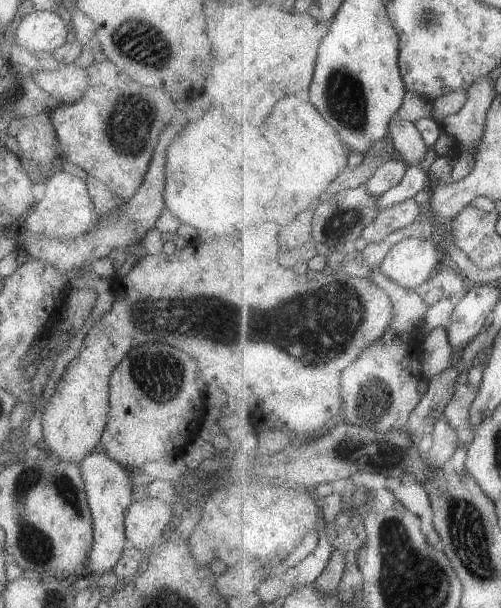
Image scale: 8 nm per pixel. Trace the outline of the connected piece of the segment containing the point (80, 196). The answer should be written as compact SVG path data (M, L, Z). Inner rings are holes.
M55 170L45 184L42 199L34 203L24 219L23 233L56 239L76 239L91 230L98 220L86 182L71 173Z

